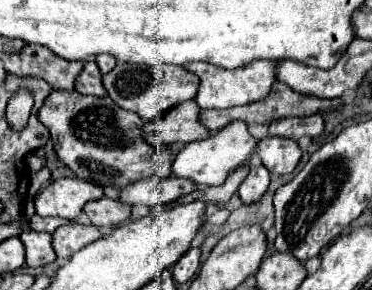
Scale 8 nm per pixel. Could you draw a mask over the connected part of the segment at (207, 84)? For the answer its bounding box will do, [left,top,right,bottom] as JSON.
[187,61,277,109]

